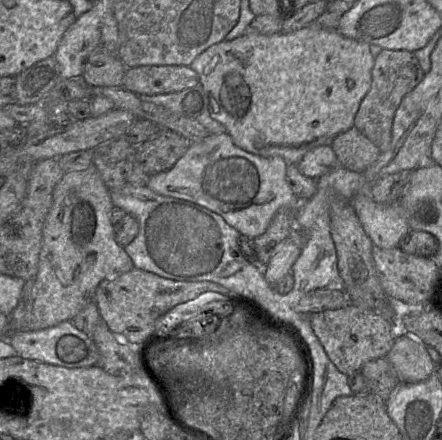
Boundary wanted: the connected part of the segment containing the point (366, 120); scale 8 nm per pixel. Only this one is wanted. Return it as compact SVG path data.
M383 49L376 57L372 70L371 88L361 102L355 116L354 127L382 152L388 150L391 145L394 116L398 107L405 96L420 84L424 76L425 72L412 52Z

